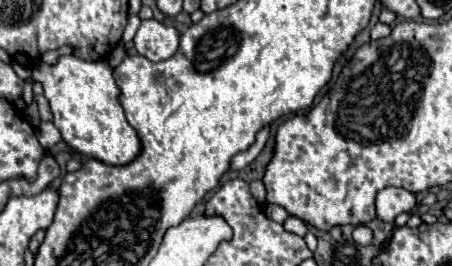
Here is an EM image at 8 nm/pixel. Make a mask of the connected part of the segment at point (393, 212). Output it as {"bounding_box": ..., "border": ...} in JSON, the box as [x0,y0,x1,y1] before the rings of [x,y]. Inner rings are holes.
{"bounding_box":[376,188,416,222],"border":[[[384,188],[376,196],[376,212],[384,222],[394,222],[400,212],[410,212],[416,206],[416,198],[412,192],[404,188]]]}

